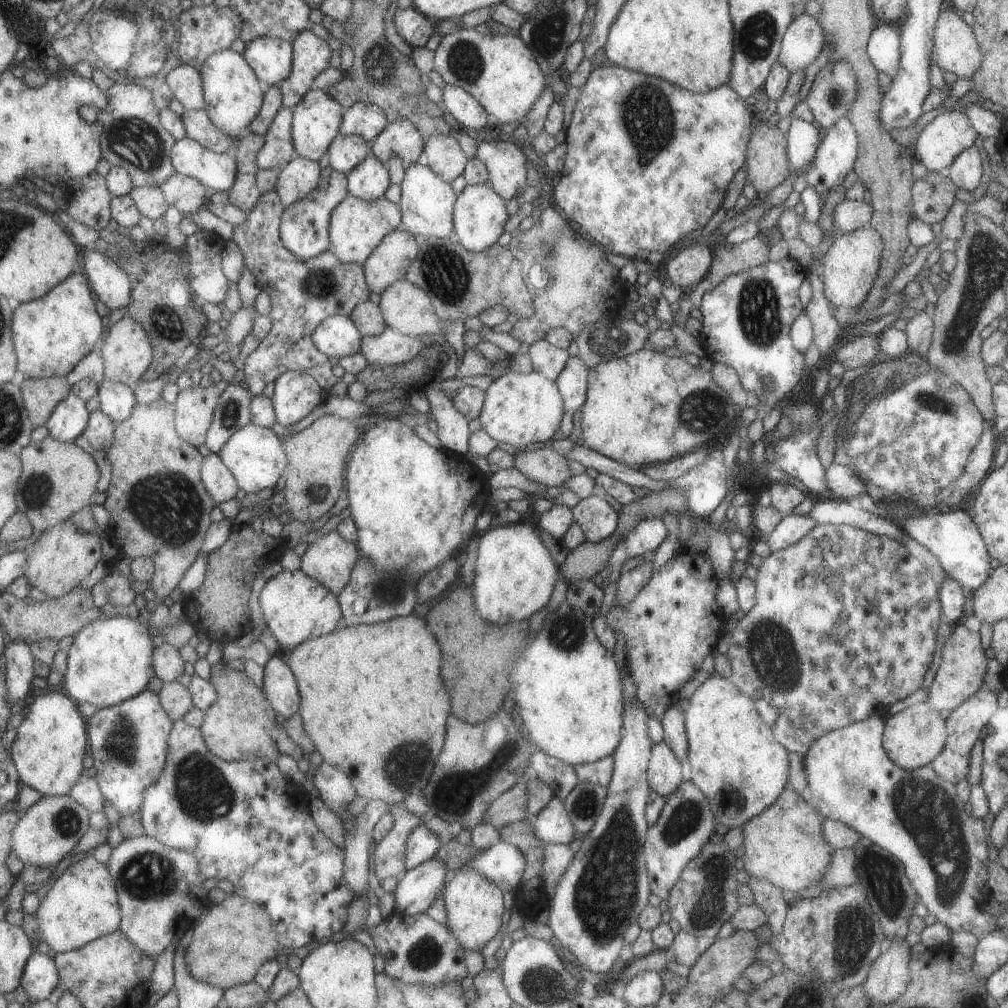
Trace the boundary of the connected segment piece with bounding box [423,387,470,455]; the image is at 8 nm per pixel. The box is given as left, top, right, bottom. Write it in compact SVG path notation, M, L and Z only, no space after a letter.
M425 388L431 413L436 422L436 436L441 448L466 455L468 452L469 430L467 429L467 418L462 415L447 398L441 388Z

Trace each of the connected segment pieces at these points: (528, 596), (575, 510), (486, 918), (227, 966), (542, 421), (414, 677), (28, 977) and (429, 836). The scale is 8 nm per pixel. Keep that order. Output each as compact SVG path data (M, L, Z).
M521 519L509 526L489 527L479 538L471 585L477 614L497 626L538 615L550 599L559 566L551 559L538 529Z
M595 494L579 499L579 502L570 509L572 520L581 527L585 540L589 542L599 542L616 529L618 513L605 499Z
M461 868L450 873L443 888L444 912L446 927L459 943L467 950L481 950L500 930L503 916L502 892L479 872L473 869Z
M228 895L218 905L212 905L209 914L196 922L195 935L188 946L188 965L191 974L200 981L220 986L222 989L230 989L243 983L256 980L260 968L267 962L277 958L282 948L280 938L274 929L272 916L261 904L251 902L241 895Z
M507 370L484 390L478 418L482 429L493 440L510 444L518 450L539 447L552 439L563 413L563 401L554 381L535 370L527 374Z
M407 615L370 625L358 624L346 627L340 625L331 633L301 642L290 652L287 664L295 677L300 694L298 713L302 718L302 725L307 736L313 741L314 750L319 752L323 761L342 770L350 778L357 796L363 796L366 799L379 799L391 806L403 803L405 796L411 791L423 792L425 790L430 773L434 769L433 764L436 762L444 743L445 720L451 714L451 698L448 691L445 692L441 674L439 674L439 666L441 666L440 646L434 634L427 628L425 617L418 618Z
M42 947L36 950L27 961L22 987L35 1000L49 998L55 986L61 982L55 954Z
M424 822L414 826L406 838L405 866L406 870L433 859L435 852L441 845L437 835L427 829Z

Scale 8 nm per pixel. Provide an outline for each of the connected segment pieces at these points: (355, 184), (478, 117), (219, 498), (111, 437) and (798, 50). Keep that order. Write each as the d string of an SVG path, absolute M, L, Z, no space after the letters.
M371 152L347 173L348 194L371 202L383 197L389 186L387 168Z
M445 85L442 89L442 107L452 114L457 122L467 128L485 126L487 113L469 93L453 85Z
M212 453L206 457L202 465L202 477L218 506L234 499L241 489L236 475L225 464L220 454Z
M99 408L90 414L88 429L77 440L83 450L97 458L102 470L98 492L105 492L111 486L112 462L108 458L108 452L115 442L116 425L116 422Z
M803 13L795 17L784 32L776 62L784 66L789 74L805 70L820 55L825 42L821 25Z

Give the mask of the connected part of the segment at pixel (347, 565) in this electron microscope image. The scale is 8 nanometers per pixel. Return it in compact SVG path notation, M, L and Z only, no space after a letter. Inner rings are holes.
M334 529L308 545L300 558L300 569L338 597L338 594L345 590L351 569L358 558L358 548L353 543L345 542L345 539L341 538L341 535Z

